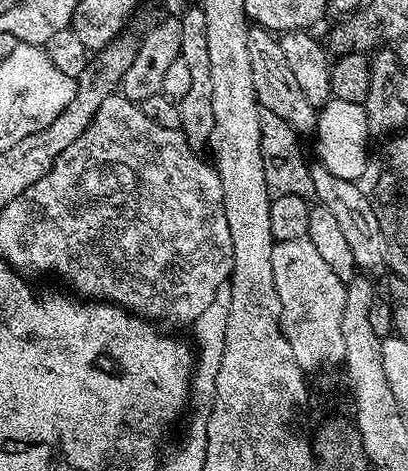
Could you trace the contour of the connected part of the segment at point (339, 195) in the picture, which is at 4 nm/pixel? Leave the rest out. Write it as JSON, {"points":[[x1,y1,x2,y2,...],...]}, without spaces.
{"points":[[320,162,312,165,310,177,313,178,314,197,318,203,325,206,325,210,330,210,335,215,347,245,353,249,353,262,356,269,367,274,371,274,374,268,382,269,387,263,385,234,377,222,372,197,368,193,366,196,356,181,331,174]]}

